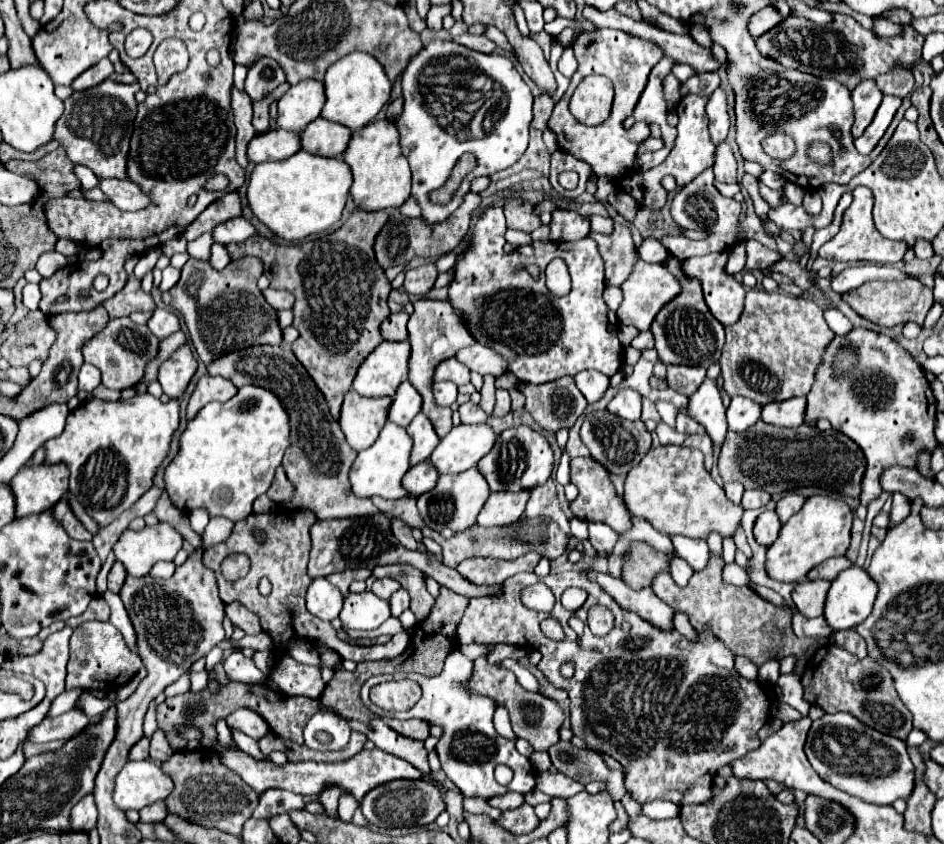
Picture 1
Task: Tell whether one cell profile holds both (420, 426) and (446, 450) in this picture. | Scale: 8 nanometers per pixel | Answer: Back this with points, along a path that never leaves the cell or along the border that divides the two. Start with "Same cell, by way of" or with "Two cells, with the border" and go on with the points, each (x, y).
Two cells, with the border (429, 460), (430, 456), (432, 455), (432, 452), (434, 452), (436, 446), (438, 446), (441, 439)

